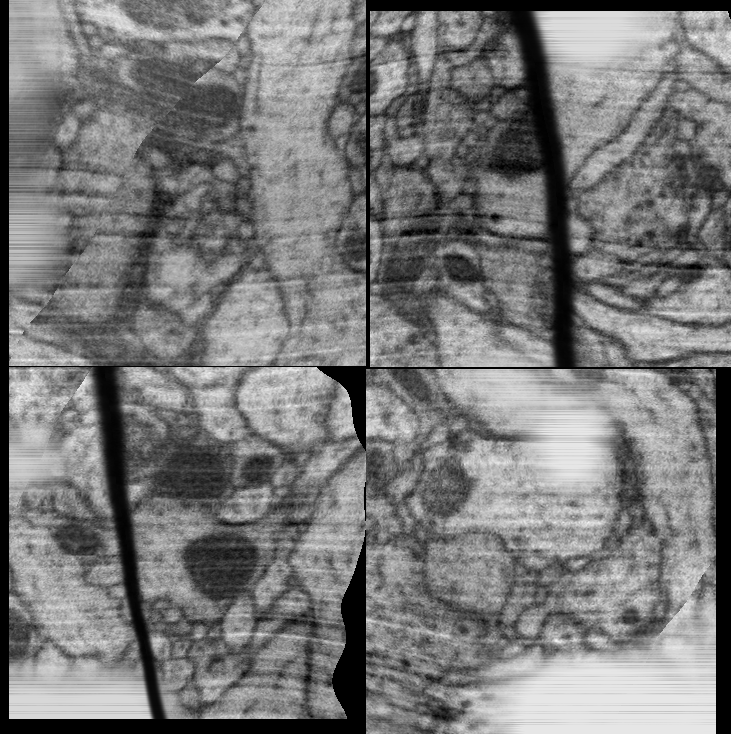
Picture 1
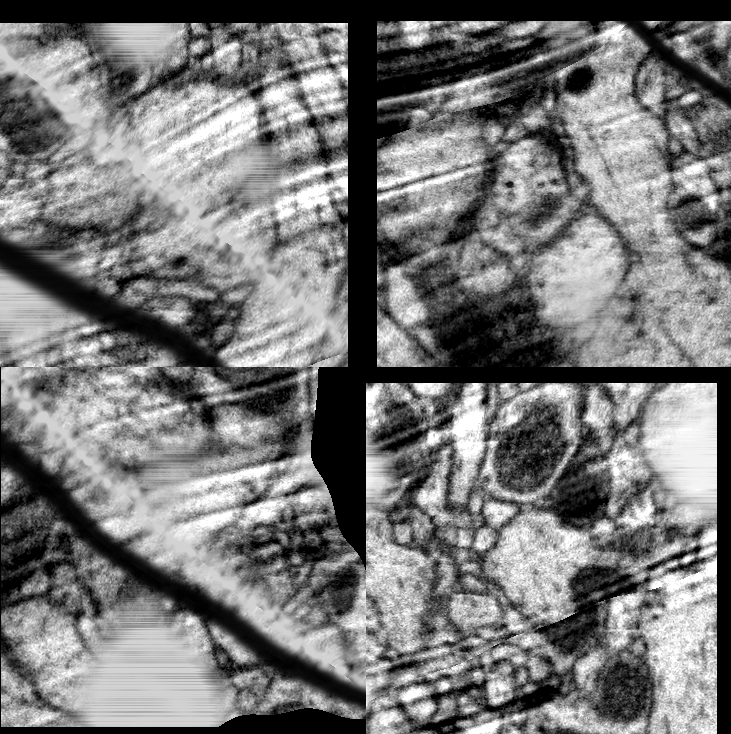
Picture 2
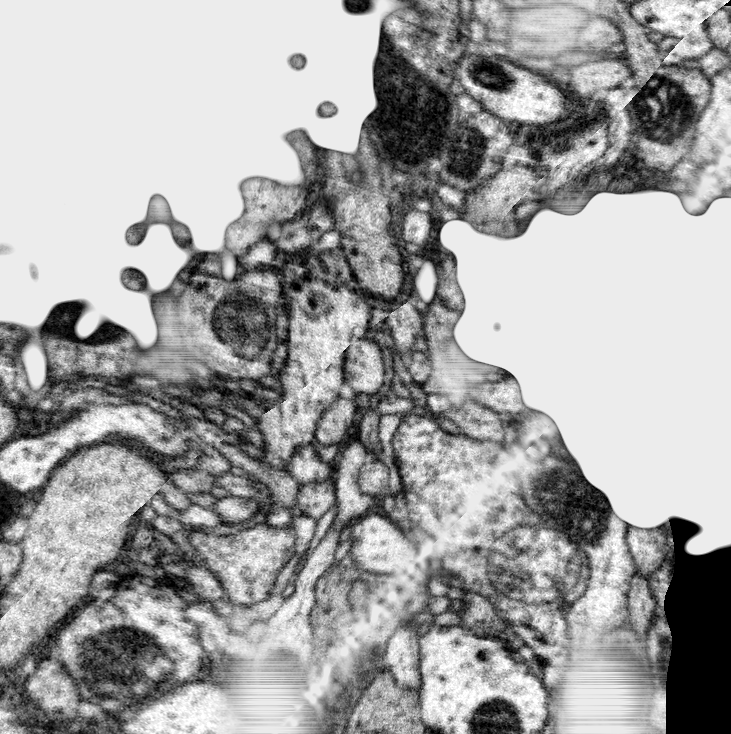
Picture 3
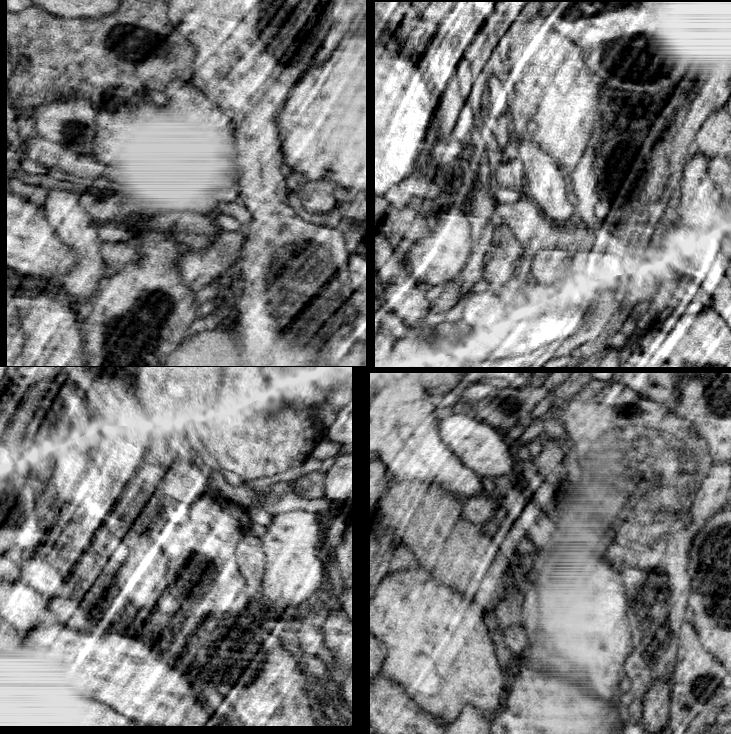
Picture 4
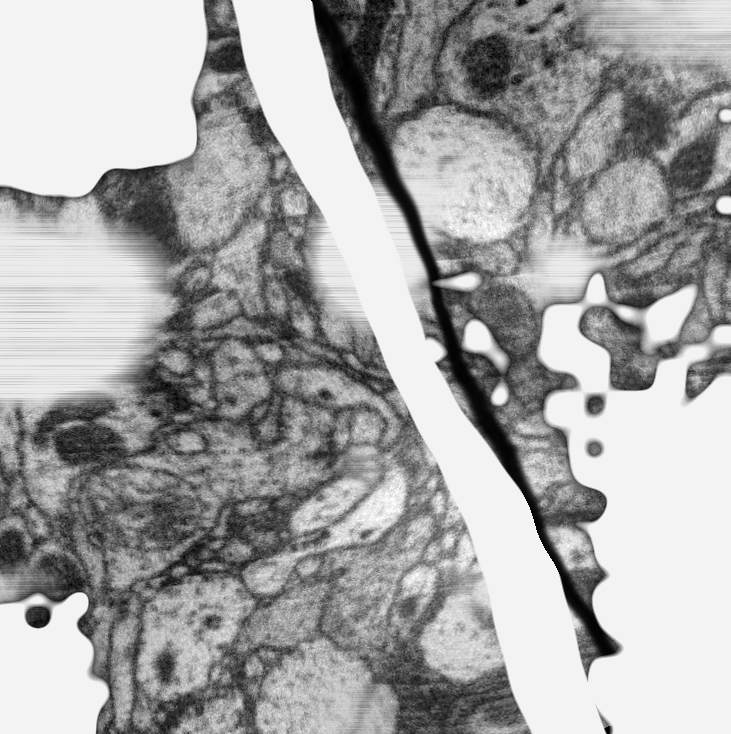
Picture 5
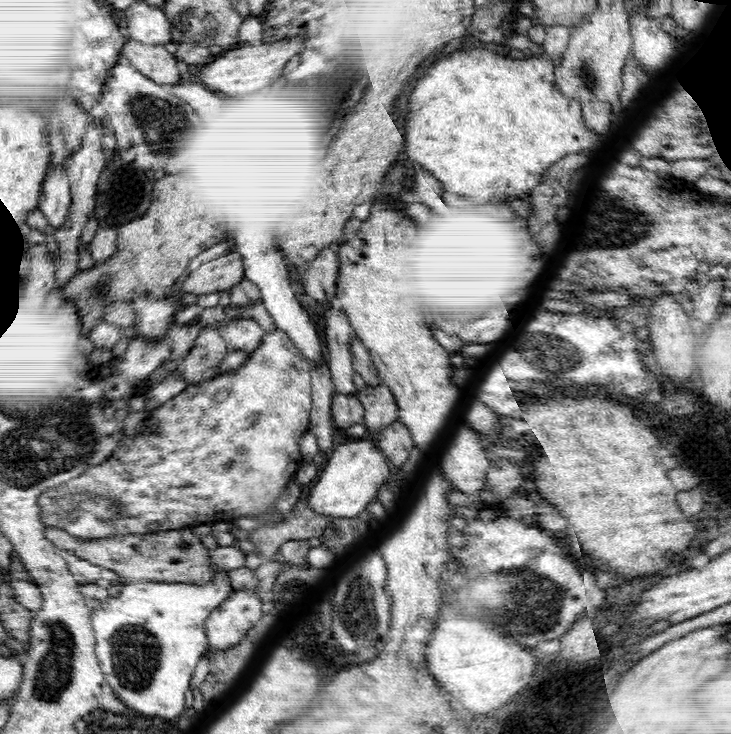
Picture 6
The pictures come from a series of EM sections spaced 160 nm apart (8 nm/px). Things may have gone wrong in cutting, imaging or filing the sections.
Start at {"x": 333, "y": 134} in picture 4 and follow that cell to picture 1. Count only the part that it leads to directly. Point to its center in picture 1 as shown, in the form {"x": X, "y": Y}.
{"x": 548, "y": 499}

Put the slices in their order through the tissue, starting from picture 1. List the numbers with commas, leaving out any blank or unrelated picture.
1, 2, 6, 3, 5, 4

